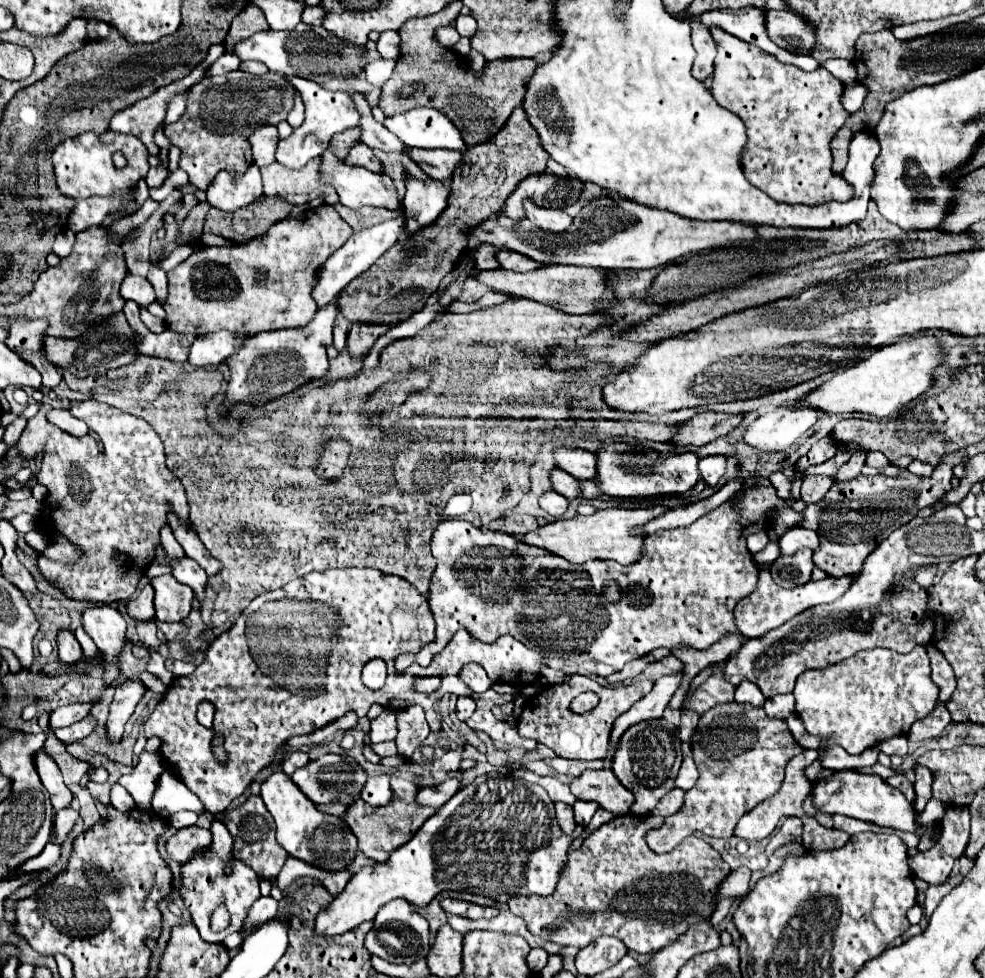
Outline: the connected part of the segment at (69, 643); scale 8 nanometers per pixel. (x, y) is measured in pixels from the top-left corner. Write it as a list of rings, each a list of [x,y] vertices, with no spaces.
[[[61,630],[61,632],[59,632],[59,638],[57,638],[57,644],[59,644],[59,658],[61,658],[65,664],[75,664],[77,660],[83,658],[81,646],[79,646],[77,638],[73,636],[73,632]]]

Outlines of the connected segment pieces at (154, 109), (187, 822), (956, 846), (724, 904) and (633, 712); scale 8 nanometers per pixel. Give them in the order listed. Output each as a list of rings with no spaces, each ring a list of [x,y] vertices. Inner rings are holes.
[[[211,48],[209,54],[207,54],[207,58],[205,58],[205,60],[203,60],[203,62],[201,62],[201,64],[199,64],[199,66],[197,66],[189,76],[185,76],[183,80],[173,82],[173,84],[169,84],[169,86],[163,86],[163,88],[159,88],[155,94],[151,94],[149,98],[143,98],[143,100],[139,100],[137,104],[133,104],[133,106],[129,106],[129,108],[125,108],[125,110],[121,110],[121,112],[117,112],[117,114],[111,118],[109,130],[137,136],[137,138],[147,146],[147,150],[149,150],[153,156],[157,156],[157,154],[159,154],[159,148],[157,148],[157,144],[153,142],[153,134],[155,134],[157,126],[165,120],[165,104],[167,104],[167,100],[169,100],[171,96],[175,96],[175,94],[181,94],[181,92],[189,90],[193,84],[197,84],[197,82],[203,78],[207,66],[209,66],[211,62],[215,62],[223,52],[225,52],[225,48]]]
[[[179,812],[175,814],[175,828],[181,830],[181,828],[189,828],[189,826],[195,826],[197,824],[197,818],[193,812]]]
[[[947,808],[941,820],[939,842],[921,854],[909,856],[909,866],[913,874],[927,884],[945,884],[955,860],[965,852],[969,842],[969,808]]]
[[[727,898],[727,900],[721,900],[719,904],[717,904],[717,908],[715,908],[715,914],[713,914],[713,918],[711,918],[711,924],[713,926],[717,926],[725,916],[727,916],[727,912],[729,912],[729,908],[733,906],[733,898]]]
[[[683,672],[679,674],[673,674],[673,676],[663,676],[655,682],[653,690],[643,696],[637,704],[633,704],[625,714],[621,714],[613,726],[613,732],[611,732],[611,750],[617,748],[617,742],[621,738],[621,734],[635,722],[641,722],[641,720],[649,720],[649,718],[661,718],[663,716],[663,710],[667,708],[671,696],[675,694],[675,690],[679,688],[679,682],[681,682],[681,676]]]

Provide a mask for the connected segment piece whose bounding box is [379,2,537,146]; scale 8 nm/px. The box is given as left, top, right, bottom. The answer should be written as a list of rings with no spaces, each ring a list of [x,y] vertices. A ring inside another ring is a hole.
[[[453,2],[433,16],[407,20],[399,28],[401,56],[397,60],[393,76],[385,82],[381,90],[379,106],[383,108],[385,116],[401,114],[405,110],[411,110],[413,106],[433,106],[445,112],[453,120],[453,124],[457,124],[467,146],[475,146],[489,140],[489,136],[493,136],[507,122],[513,108],[521,104],[525,94],[525,84],[533,74],[533,70],[537,68],[537,62],[533,58],[491,60],[485,62],[483,76],[475,78],[473,70],[467,68],[465,60],[457,60],[461,56],[455,50],[441,46],[439,40],[435,38],[435,30],[439,26],[451,24],[459,16],[461,8],[463,8],[461,2]],[[409,82],[419,84],[417,94],[401,96],[399,90]]]

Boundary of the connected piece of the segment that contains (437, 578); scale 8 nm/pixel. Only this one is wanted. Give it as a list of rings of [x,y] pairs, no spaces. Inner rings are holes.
[[[759,486],[759,488],[749,488],[743,498],[741,498],[741,512],[733,512],[729,504],[721,504],[719,508],[707,512],[705,516],[701,516],[699,520],[695,520],[693,524],[685,526],[685,528],[675,528],[675,530],[659,530],[651,536],[645,538],[643,542],[643,556],[641,560],[637,560],[635,564],[631,566],[621,566],[617,562],[603,562],[603,560],[591,560],[591,562],[585,562],[585,564],[579,564],[579,566],[573,566],[571,562],[555,556],[555,554],[549,554],[545,552],[543,548],[535,548],[535,546],[529,546],[529,544],[523,544],[517,540],[517,536],[511,536],[511,534],[505,534],[505,532],[491,532],[491,530],[481,530],[481,528],[475,528],[473,524],[461,520],[461,536],[457,532],[457,520],[445,520],[439,524],[439,528],[433,532],[433,538],[431,538],[431,552],[437,560],[437,568],[433,572],[433,580],[431,580],[431,596],[429,596],[429,606],[431,606],[431,612],[435,616],[435,622],[437,622],[437,638],[433,644],[427,644],[419,654],[401,654],[397,660],[395,660],[395,670],[397,674],[405,672],[407,666],[411,664],[419,664],[419,666],[429,666],[431,662],[431,656],[435,652],[441,652],[447,642],[453,638],[453,634],[461,628],[465,628],[473,638],[481,640],[481,642],[493,642],[497,640],[499,636],[503,634],[511,634],[513,638],[521,640],[525,646],[533,648],[535,650],[535,644],[539,648],[551,648],[551,650],[563,650],[563,652],[587,652],[591,654],[591,660],[595,662],[603,662],[603,664],[609,664],[613,666],[617,672],[623,670],[623,666],[629,662],[629,660],[635,660],[635,658],[641,658],[645,654],[649,654],[651,650],[659,648],[659,646],[665,646],[665,648],[681,648],[681,646],[691,646],[691,648],[697,648],[697,650],[705,650],[709,648],[711,644],[715,644],[719,638],[723,638],[725,634],[729,632],[737,632],[735,628],[735,622],[733,622],[733,608],[737,606],[737,602],[745,596],[749,596],[755,588],[757,588],[757,576],[759,576],[759,570],[753,562],[753,556],[749,554],[747,550],[747,544],[745,544],[745,538],[753,532],[759,532],[759,530],[767,530],[769,526],[769,512],[779,506],[779,504],[785,504],[783,500],[779,500],[777,492],[773,486]],[[517,556],[521,558],[521,578],[517,578]]]

